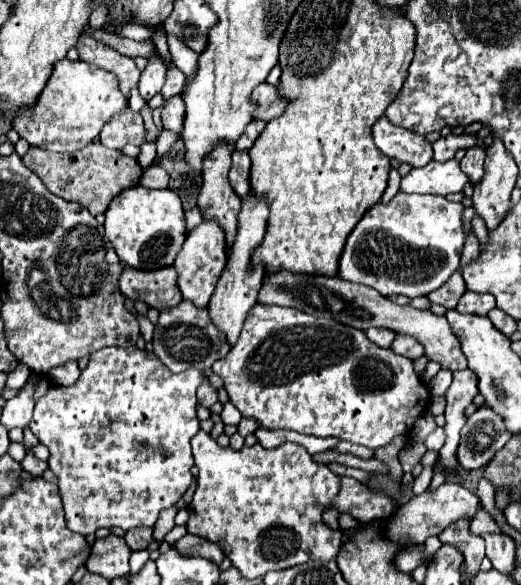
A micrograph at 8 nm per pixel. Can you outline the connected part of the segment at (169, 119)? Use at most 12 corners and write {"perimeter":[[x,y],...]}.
{"perimeter":[[181,95],[165,99],[161,121],[179,133],[183,125]]}

